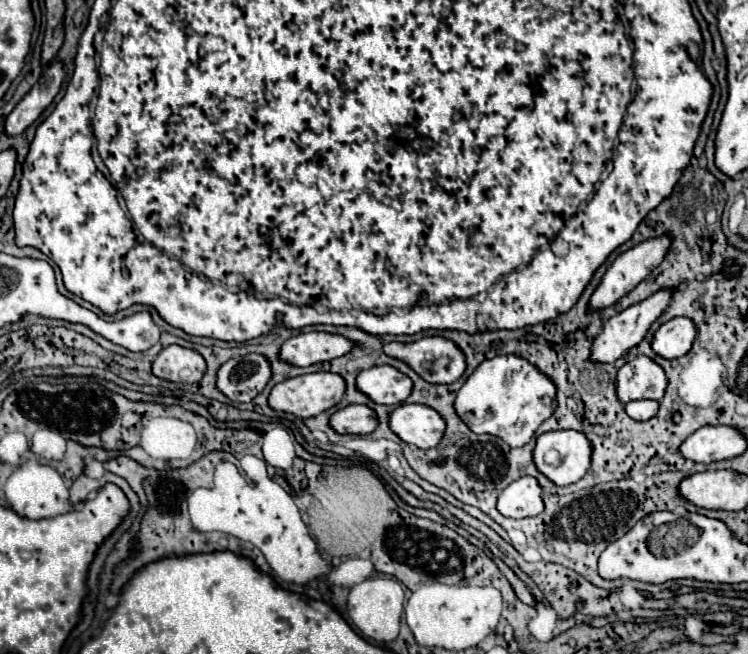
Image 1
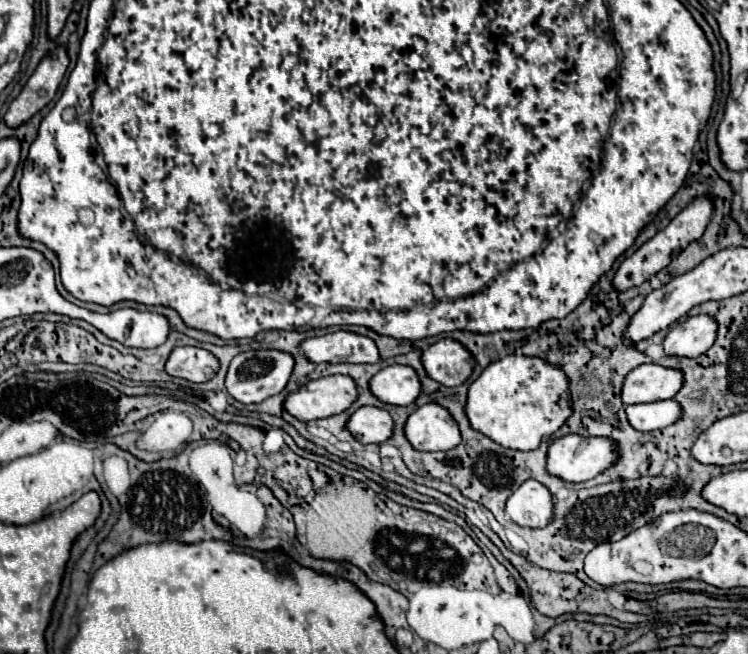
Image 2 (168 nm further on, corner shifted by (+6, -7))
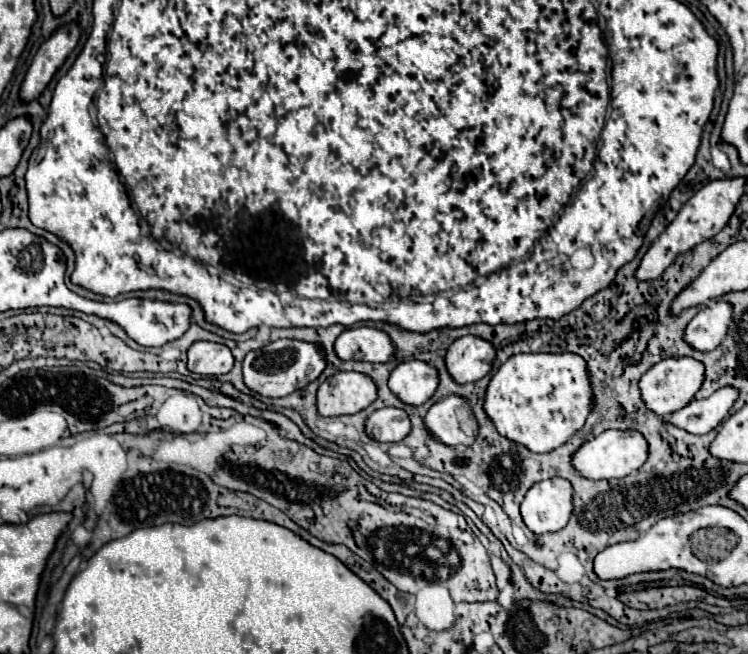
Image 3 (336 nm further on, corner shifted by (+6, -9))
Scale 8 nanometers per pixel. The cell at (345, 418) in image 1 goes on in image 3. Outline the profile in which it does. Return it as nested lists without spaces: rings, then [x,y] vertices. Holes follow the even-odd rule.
[[[382,407],[374,411],[366,423],[366,435],[380,443],[398,443],[410,431],[410,419],[402,409],[396,407]]]

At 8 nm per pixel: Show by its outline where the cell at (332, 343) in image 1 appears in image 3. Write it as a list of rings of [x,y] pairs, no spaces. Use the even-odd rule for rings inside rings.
[[[352,327],[338,335],[334,351],[342,361],[386,363],[394,353],[394,345],[386,333],[374,327]]]

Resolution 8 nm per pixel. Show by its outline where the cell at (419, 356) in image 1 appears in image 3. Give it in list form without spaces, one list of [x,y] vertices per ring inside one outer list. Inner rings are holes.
[[[460,337],[456,339],[446,355],[444,363],[448,373],[456,383],[472,383],[488,375],[494,361],[494,347],[478,337]]]

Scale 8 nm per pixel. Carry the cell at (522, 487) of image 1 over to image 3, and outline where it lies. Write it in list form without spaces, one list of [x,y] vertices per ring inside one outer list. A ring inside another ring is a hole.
[[[554,477],[534,483],[520,505],[522,521],[536,535],[562,529],[570,519],[570,495],[572,487],[566,479]]]

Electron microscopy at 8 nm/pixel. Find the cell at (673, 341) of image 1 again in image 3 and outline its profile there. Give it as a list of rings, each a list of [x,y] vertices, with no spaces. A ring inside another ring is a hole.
[[[716,301],[714,305],[700,309],[698,315],[686,325],[684,341],[696,351],[714,351],[726,337],[730,319],[732,307],[726,301]]]

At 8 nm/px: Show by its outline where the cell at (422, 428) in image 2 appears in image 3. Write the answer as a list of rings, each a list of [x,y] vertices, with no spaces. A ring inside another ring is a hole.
[[[458,395],[436,401],[428,409],[424,425],[432,439],[442,445],[470,445],[478,433],[474,415],[470,415],[470,405]]]

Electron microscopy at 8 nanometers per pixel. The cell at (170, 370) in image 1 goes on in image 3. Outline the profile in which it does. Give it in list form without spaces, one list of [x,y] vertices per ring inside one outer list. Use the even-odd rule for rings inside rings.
[[[198,341],[188,349],[188,369],[204,377],[218,377],[232,369],[234,357],[226,345]]]

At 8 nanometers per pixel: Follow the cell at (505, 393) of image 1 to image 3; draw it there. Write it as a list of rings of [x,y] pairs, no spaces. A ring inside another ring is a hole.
[[[570,353],[514,355],[492,375],[484,395],[484,413],[496,431],[532,453],[548,453],[566,443],[584,425],[590,405],[592,387],[586,361]]]

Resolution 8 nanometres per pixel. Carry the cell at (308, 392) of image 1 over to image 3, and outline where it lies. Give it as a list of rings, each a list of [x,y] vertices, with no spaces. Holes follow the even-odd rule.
[[[340,371],[328,377],[316,393],[318,415],[338,417],[354,415],[376,399],[376,387],[370,377],[354,371]]]

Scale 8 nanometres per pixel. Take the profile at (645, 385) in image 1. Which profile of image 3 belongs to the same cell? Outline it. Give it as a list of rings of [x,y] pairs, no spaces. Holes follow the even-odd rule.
[[[672,357],[656,363],[652,369],[648,369],[640,379],[640,393],[642,401],[650,411],[654,411],[658,417],[666,417],[676,409],[682,409],[692,401],[696,391],[702,385],[702,363],[694,361],[690,357]]]

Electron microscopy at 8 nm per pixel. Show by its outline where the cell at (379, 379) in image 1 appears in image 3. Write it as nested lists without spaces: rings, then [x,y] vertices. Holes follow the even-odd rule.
[[[422,361],[400,363],[388,377],[388,389],[406,405],[426,403],[438,387],[436,371]]]

